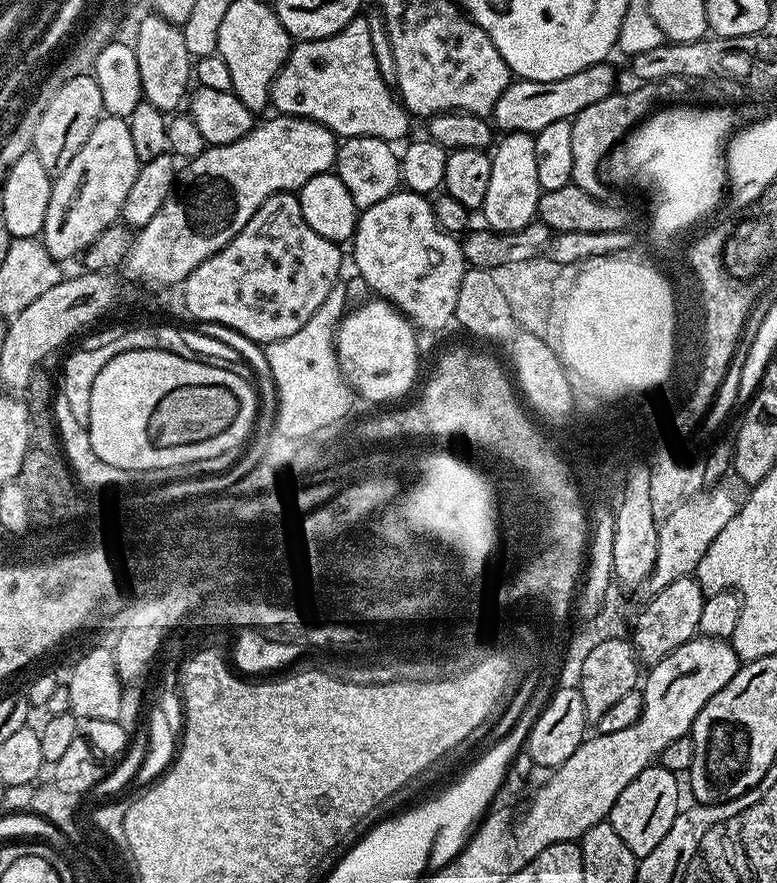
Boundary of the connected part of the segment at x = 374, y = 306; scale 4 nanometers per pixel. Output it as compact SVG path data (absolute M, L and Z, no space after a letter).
M383 298L371 299L361 308L353 307L335 329L336 360L357 397L365 396L376 404L383 400L403 401L416 380L416 367L420 364L416 353L418 332L399 308Z

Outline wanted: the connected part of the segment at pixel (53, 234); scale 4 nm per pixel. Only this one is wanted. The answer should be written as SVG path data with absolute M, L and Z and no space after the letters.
M101 116L94 130L90 130L90 138L82 142L82 150L74 154L66 170L55 173L52 182L42 239L55 260L64 262L67 256L79 257L102 230L113 227L121 219L126 194L130 194L130 186L134 186L134 178L138 178L141 163L130 138L127 119Z

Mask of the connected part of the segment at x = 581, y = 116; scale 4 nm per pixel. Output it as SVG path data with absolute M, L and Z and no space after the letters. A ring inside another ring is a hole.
M648 82L636 87L640 88L632 88L629 92L613 91L611 96L602 98L602 102L594 102L594 106L586 106L586 110L582 110L572 120L574 130L572 183L586 190L586 194L590 194L595 200L607 201L609 199L609 185L600 184L602 165L607 160L609 152L615 149L630 131L657 107L655 83Z

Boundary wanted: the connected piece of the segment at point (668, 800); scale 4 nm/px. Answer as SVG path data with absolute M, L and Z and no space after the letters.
M649 766L634 778L634 782L630 782L630 786L626 786L626 790L622 790L622 794L618 794L618 802L614 802L607 823L614 826L618 838L630 846L637 858L648 856L650 850L666 838L677 812L681 811L680 784L676 780L679 780L677 773L668 768Z

